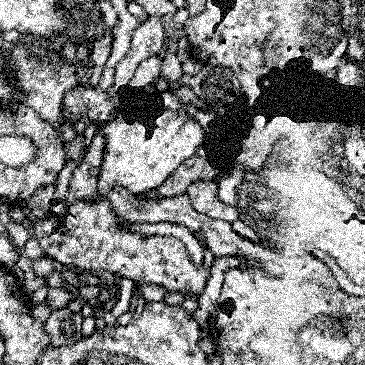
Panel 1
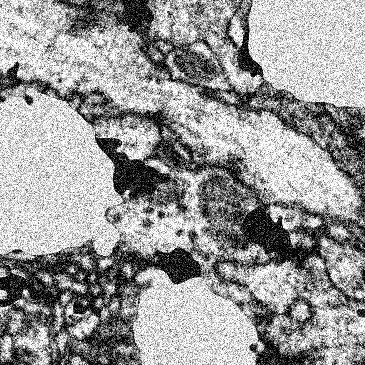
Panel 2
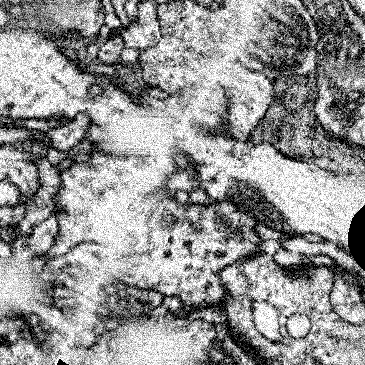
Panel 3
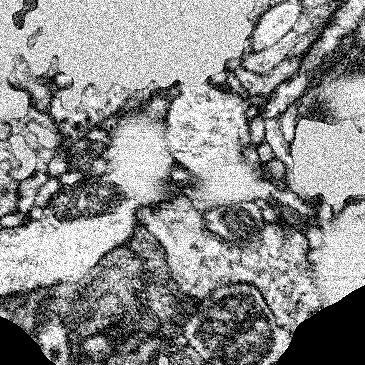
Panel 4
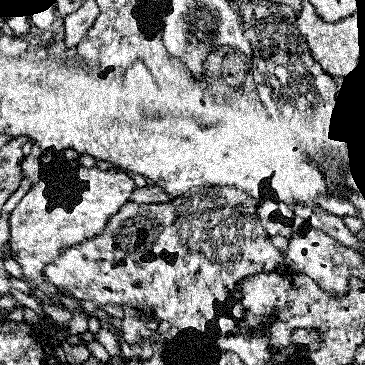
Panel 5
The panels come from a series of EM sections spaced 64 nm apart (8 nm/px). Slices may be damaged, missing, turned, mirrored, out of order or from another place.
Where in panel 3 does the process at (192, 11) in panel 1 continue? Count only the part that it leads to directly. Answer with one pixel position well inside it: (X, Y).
(144, 32)

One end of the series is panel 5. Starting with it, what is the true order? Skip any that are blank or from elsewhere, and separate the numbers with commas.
5, 2, 3, 4, 1

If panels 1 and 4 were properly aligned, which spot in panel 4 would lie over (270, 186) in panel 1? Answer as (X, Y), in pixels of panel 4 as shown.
(111, 214)

